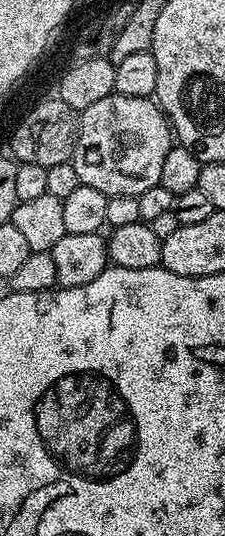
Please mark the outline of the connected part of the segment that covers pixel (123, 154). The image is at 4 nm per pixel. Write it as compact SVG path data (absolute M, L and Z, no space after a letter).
M113 93L97 101L97 105L91 105L78 116L75 151L71 155L70 163L77 169L77 177L82 186L97 189L108 197L113 195L138 197L141 193L159 186L161 168L165 165L165 157L171 152L172 146L173 132L167 116L159 110L158 102Z

